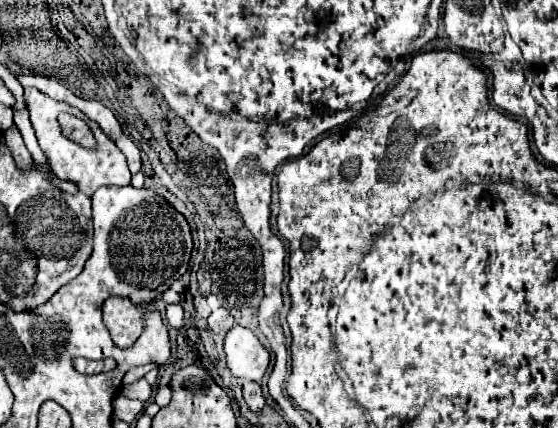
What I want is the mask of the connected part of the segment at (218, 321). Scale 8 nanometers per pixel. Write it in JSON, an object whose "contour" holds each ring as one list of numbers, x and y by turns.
{"contour":[[216,309,212,311,212,315,208,317,208,327,214,331,214,333,220,333,220,335,226,335,234,325,234,317,228,313,228,309]]}

